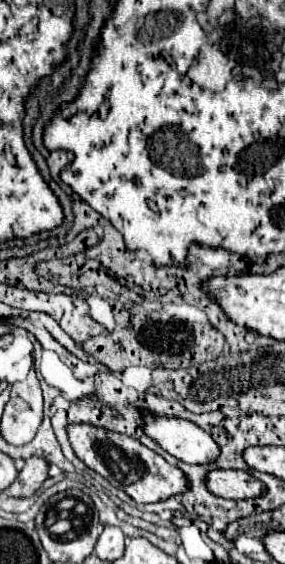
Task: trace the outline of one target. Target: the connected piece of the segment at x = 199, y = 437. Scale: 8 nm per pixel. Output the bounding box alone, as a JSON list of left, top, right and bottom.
[138,409,218,463]

